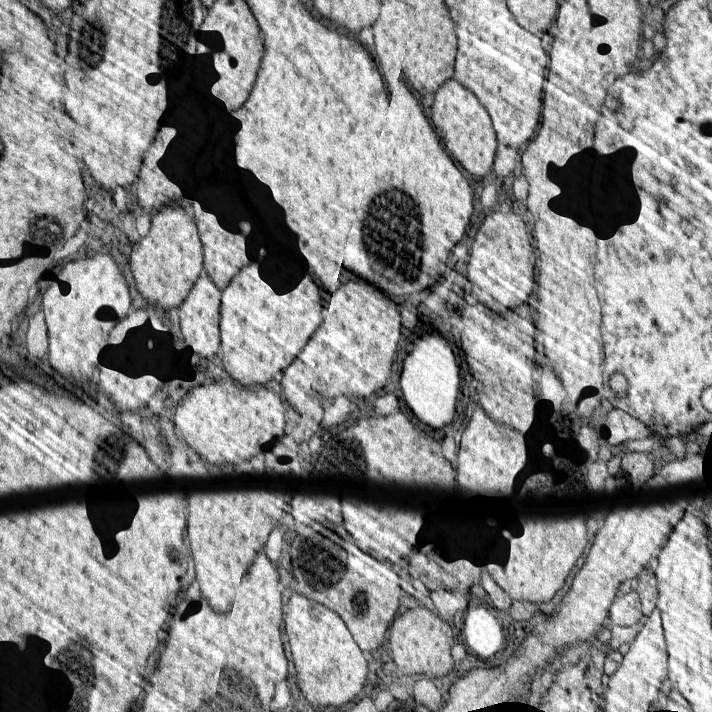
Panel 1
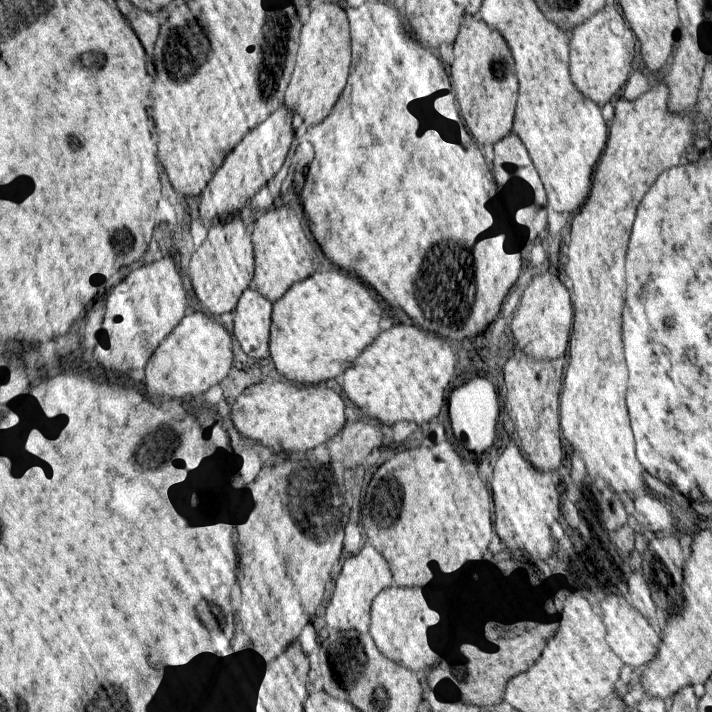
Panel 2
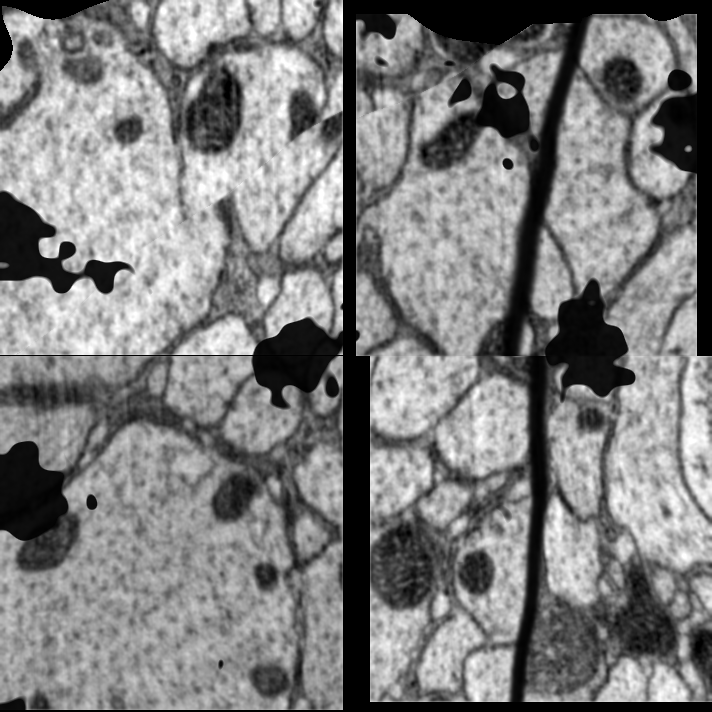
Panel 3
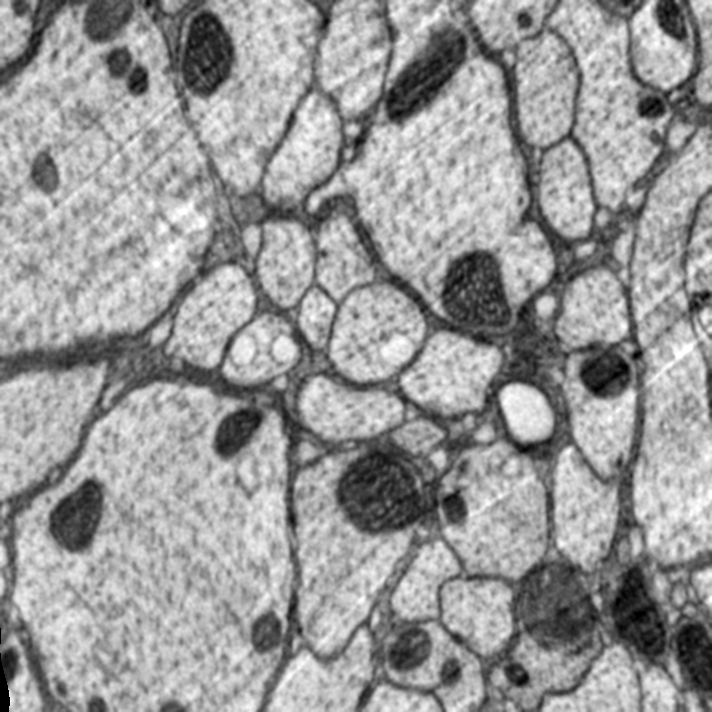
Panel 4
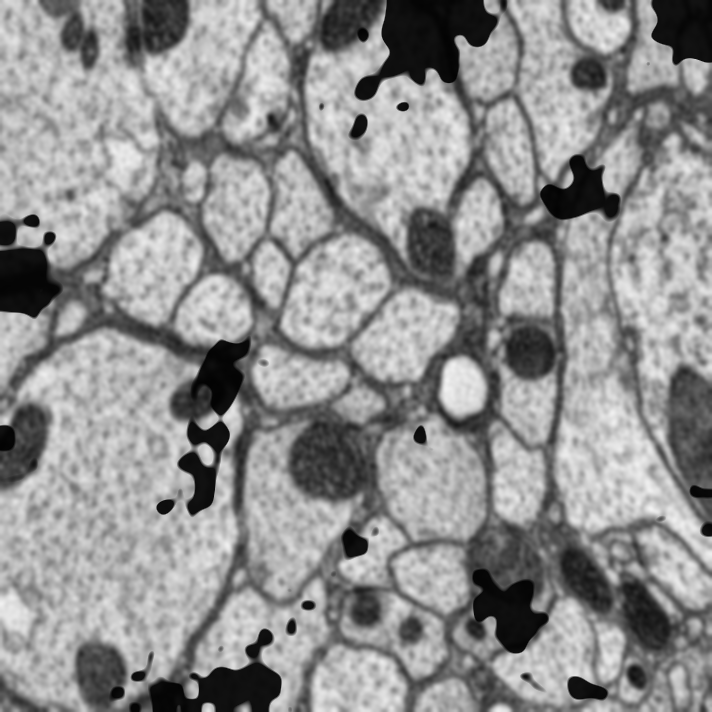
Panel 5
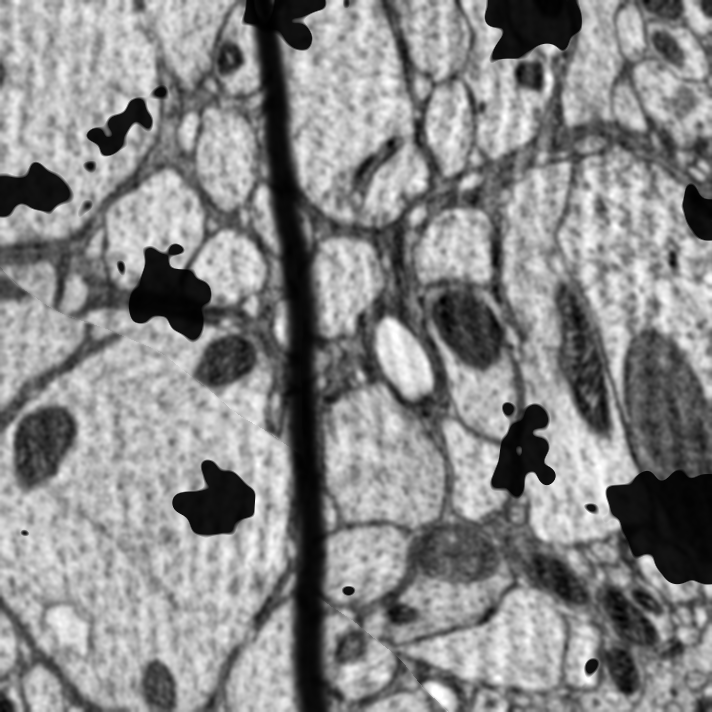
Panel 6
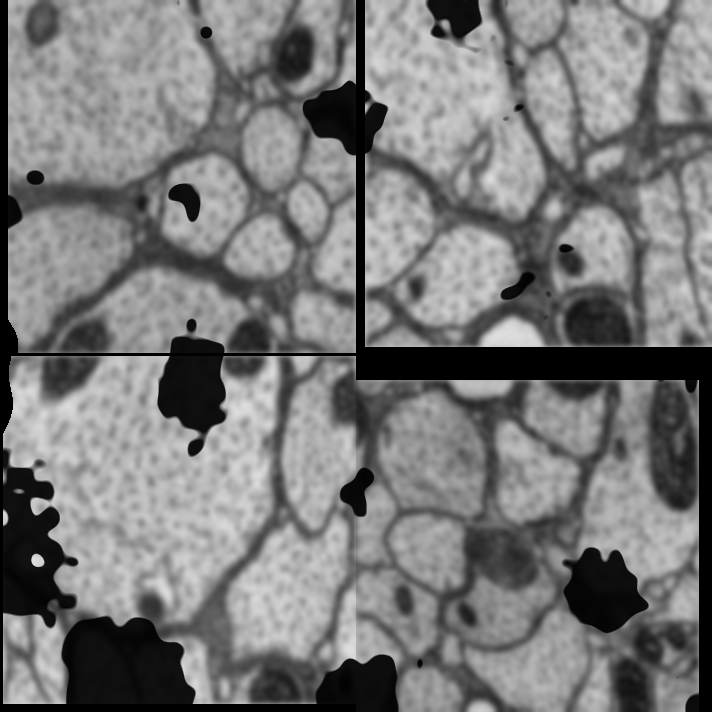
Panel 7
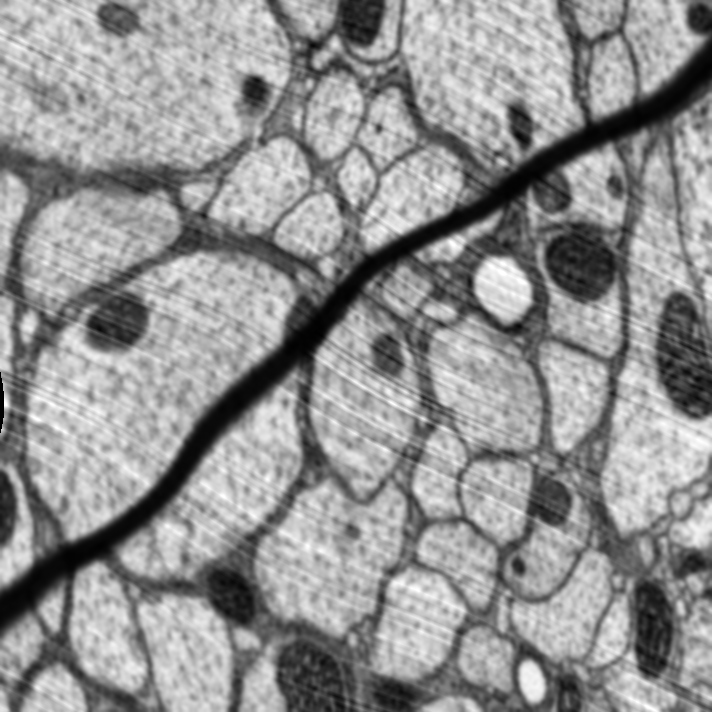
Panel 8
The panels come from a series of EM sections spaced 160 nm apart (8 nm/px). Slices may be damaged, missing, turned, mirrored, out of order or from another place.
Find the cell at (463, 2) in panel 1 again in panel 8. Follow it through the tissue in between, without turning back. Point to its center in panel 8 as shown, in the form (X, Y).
(673, 30)

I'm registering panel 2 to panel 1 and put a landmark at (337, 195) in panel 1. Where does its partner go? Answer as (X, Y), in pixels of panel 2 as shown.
(404, 230)

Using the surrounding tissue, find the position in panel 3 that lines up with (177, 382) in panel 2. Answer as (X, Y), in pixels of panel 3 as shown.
(241, 455)

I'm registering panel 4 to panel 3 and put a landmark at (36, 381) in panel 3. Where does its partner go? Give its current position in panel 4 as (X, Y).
(34, 373)

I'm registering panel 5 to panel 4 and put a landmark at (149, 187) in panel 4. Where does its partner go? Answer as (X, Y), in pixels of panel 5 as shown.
(88, 162)

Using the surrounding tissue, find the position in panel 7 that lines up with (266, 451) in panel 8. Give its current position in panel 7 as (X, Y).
(240, 490)

